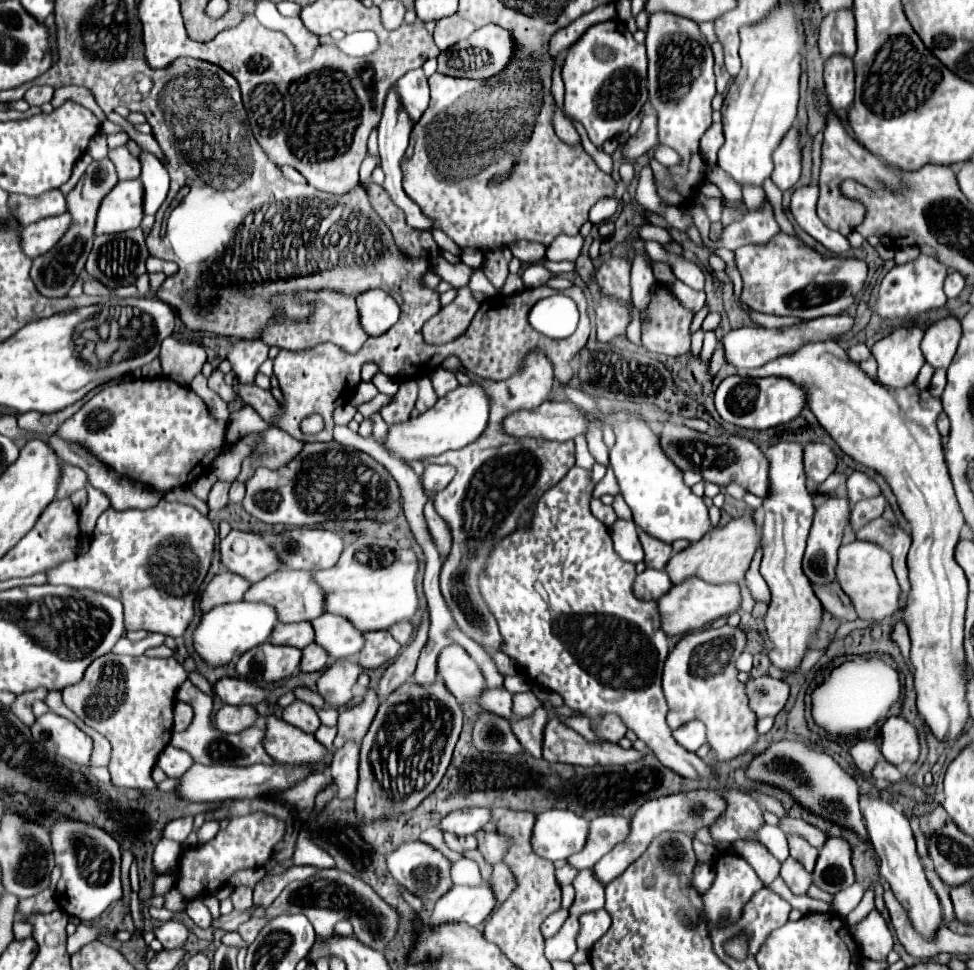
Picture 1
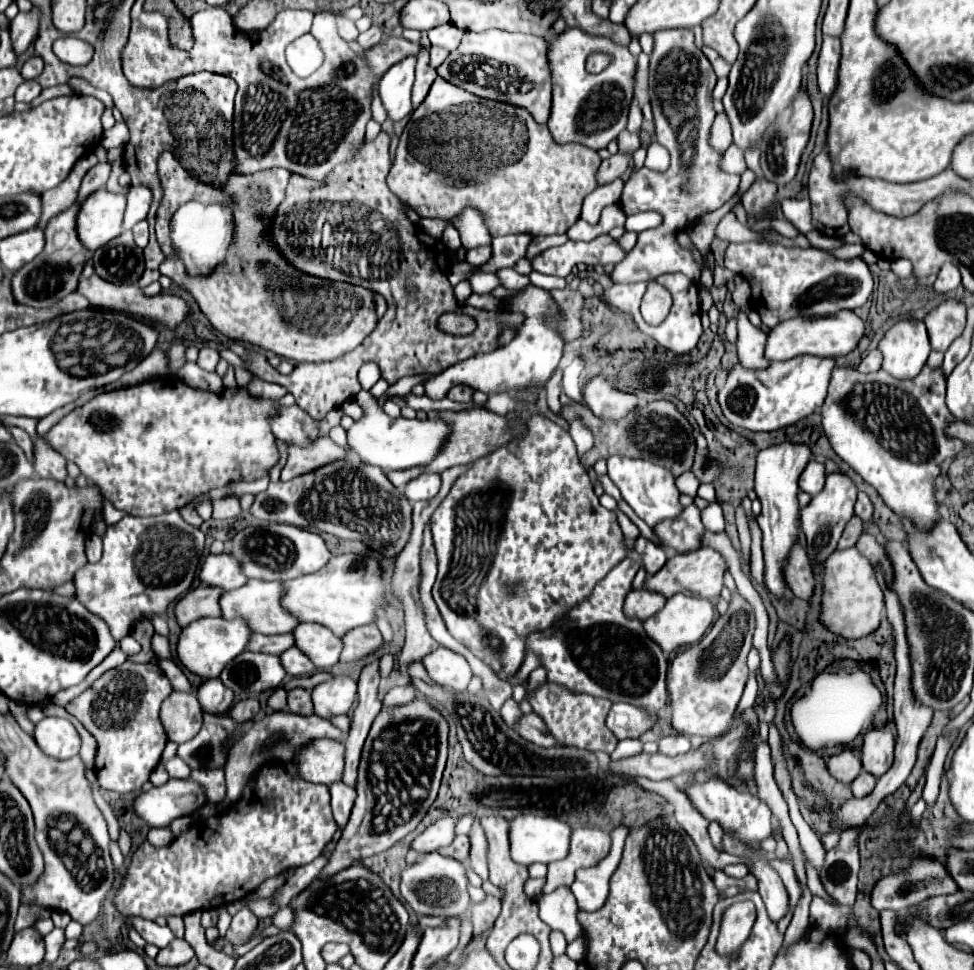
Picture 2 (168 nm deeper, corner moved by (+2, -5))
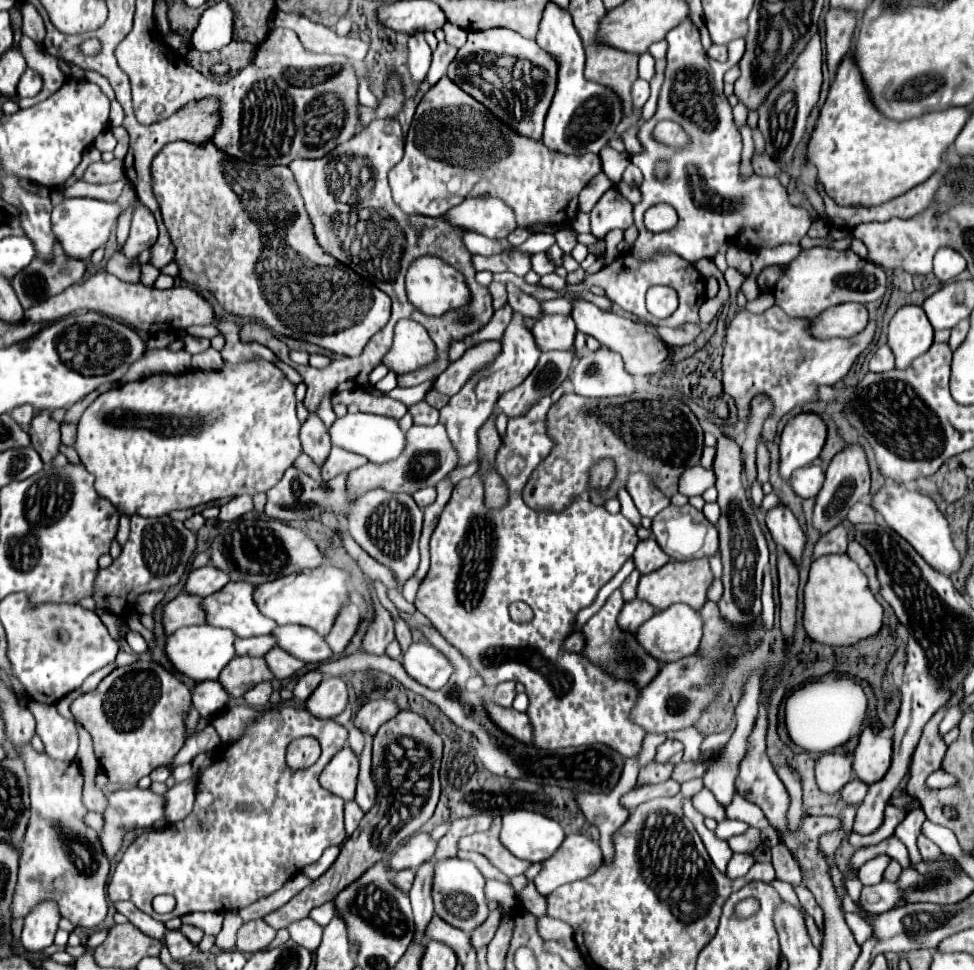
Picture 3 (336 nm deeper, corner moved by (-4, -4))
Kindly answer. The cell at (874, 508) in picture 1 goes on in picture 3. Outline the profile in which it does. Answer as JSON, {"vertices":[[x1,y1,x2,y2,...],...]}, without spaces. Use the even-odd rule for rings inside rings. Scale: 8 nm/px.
{"vertices":[[836,526,832,532,820,536,816,548,814,548,814,558,824,556,824,554,842,554,848,548,848,528,846,526]]}

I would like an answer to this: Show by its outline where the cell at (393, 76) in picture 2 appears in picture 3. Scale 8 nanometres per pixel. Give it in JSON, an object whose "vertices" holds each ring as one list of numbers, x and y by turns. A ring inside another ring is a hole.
{"vertices":[[412,34,408,40,408,72,412,76,412,82,418,84,426,78,426,72,430,68,430,56,432,50,424,40,424,34]]}

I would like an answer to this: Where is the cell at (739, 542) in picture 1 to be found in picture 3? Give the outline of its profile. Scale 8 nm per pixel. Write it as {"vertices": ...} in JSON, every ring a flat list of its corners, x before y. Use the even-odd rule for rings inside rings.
{"vertices":[[700,558,700,560,686,560,686,562,676,562,670,560,666,566,662,566,656,572,650,572,646,576,640,578,638,584,638,598,650,602,656,610,664,610,676,602,684,602,688,606,692,606,694,610,700,610,704,606,704,602,708,602,708,588,714,582,714,574,710,570,708,558]]}

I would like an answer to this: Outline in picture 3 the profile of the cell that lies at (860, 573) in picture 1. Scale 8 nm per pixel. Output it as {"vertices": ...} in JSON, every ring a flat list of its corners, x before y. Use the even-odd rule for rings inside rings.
{"vertices":[[828,554,812,562,804,588,804,628,812,640,832,646,850,646,878,634,882,620,884,610,868,588,866,574,848,554]]}

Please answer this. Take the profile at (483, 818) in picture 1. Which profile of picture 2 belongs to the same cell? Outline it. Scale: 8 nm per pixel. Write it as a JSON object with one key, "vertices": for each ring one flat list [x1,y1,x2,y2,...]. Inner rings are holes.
{"vertices":[[454,817,438,819,410,843,410,849,418,853,432,853,432,851,438,851,440,847,450,845,454,839,454,823,456,823]]}

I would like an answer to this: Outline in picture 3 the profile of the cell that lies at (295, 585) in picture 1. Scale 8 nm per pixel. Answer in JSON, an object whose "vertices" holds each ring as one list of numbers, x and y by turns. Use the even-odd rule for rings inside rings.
{"vertices":[[228,582,222,590,202,600,208,624,230,628,238,638,272,634,278,626,272,618,260,614,254,602,256,586,250,582]]}

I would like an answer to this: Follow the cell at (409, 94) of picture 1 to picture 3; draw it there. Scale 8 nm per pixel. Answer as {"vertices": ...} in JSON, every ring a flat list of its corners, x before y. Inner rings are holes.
{"vertices":[[446,42,438,44,438,48,432,54,432,66,430,66,428,76,426,76,430,86,434,86,442,76,446,76,446,68,454,60,454,56,456,56,456,48,454,46,448,46]]}

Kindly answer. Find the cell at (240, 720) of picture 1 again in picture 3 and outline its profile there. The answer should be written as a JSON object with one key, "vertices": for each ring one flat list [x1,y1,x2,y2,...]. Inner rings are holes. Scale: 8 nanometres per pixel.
{"vertices":[[262,682,262,684,256,684,252,690,248,690,248,694,244,694,244,700,252,708,264,708,268,704,270,694,272,694,270,682]]}

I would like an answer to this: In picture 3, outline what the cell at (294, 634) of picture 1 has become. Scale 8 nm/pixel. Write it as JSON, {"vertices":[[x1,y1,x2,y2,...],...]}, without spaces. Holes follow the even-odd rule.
{"vertices":[[272,636,238,638,236,640,236,654,238,656,264,656,272,648,276,648,276,638,272,638]]}

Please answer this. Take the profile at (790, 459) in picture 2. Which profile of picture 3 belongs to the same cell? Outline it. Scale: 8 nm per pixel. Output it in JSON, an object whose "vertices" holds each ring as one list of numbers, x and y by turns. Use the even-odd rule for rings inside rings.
{"vertices":[[818,414,794,416,780,436,780,478,790,482,798,468,812,464,824,446,826,424]]}

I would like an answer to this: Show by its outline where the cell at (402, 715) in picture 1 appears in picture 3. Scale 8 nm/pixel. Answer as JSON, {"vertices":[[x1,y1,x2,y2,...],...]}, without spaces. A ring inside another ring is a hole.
{"vertices":[[402,710,398,716,388,720,374,736,372,750,372,778,378,788,376,806,364,814,356,834,352,834,340,848,336,862,318,880,298,892,288,904,264,916,264,922,280,930,288,924,302,920,316,906,330,902,344,886,360,878,368,866,384,860,396,850,396,846,408,836,416,834,434,814,440,796,440,760,442,760,442,738,424,716,412,710]]}

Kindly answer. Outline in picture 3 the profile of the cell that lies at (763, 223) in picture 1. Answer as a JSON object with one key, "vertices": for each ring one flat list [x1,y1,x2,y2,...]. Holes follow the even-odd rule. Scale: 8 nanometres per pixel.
{"vertices":[[766,154,754,156,752,164,754,164,754,172,760,176,778,176,780,174,780,166]]}

